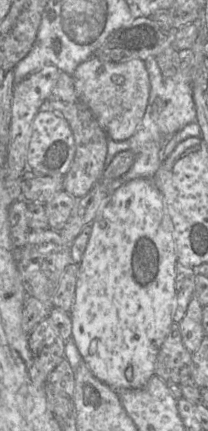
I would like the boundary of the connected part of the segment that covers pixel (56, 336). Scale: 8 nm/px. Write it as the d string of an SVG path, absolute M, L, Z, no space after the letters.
M49 316L29 334L29 347L35 368L44 381L65 358L65 342Z

